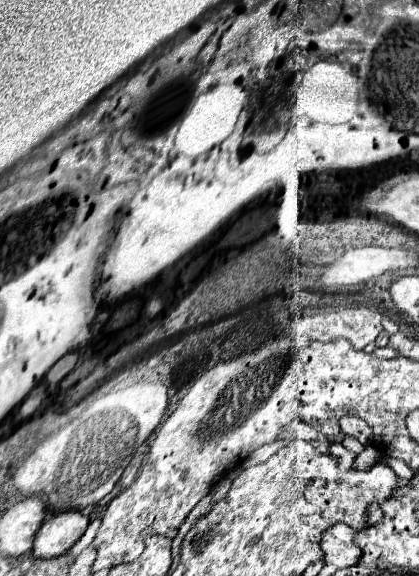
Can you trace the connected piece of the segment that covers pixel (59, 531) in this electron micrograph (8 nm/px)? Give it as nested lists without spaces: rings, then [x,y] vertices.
[[[64,511],[48,517],[40,531],[36,533],[36,541],[32,547],[32,555],[36,557],[58,557],[64,555],[86,531],[90,519],[82,511]]]

